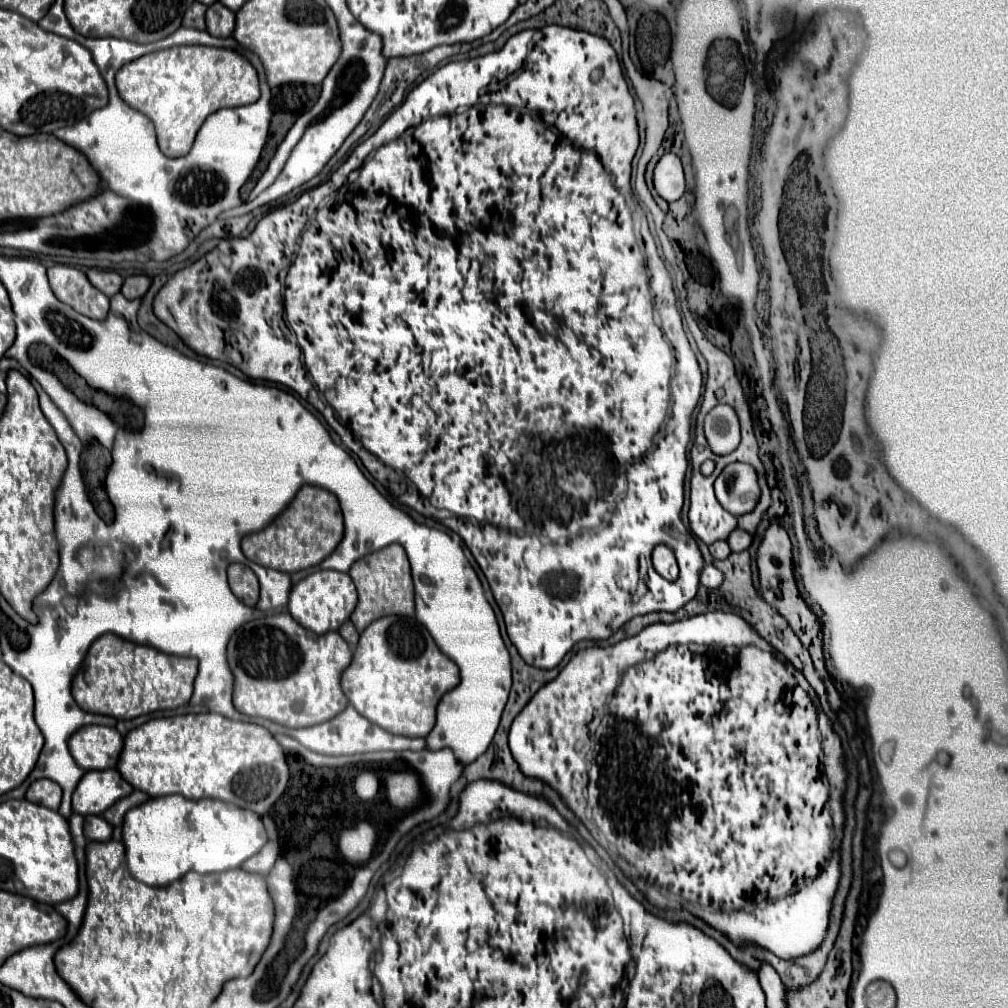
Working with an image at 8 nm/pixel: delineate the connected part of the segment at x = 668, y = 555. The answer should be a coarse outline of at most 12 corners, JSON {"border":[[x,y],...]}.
{"border":[[667,545],[653,549],[653,567],[667,581],[679,577],[675,553]]}

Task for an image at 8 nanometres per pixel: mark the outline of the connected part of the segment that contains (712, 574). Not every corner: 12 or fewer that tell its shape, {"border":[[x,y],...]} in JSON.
{"border":[[715,567],[703,573],[703,585],[715,589],[723,583],[723,573]]}

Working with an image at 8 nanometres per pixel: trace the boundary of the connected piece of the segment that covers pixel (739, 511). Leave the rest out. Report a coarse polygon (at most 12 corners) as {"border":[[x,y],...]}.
{"border":[[749,463],[727,465],[715,495],[737,517],[761,499],[757,471]]}

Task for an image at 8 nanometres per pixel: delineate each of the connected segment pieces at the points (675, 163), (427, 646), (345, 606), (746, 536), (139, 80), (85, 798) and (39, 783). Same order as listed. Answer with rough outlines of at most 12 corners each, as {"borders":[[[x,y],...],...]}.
{"borders":[[[665,153],[653,175],[657,193],[677,201],[685,193],[681,159]],[[417,619],[361,633],[341,685],[395,735],[427,737],[459,667]],[[317,571],[287,609],[309,631],[337,631],[357,605],[349,573]],[[735,529],[727,541],[731,551],[751,547],[753,535]],[[187,45],[119,69],[167,157],[261,97],[237,51]],[[117,769],[87,771],[73,811],[101,815],[133,787]],[[37,779],[27,791],[31,803],[55,809],[63,789],[51,779]]]}

